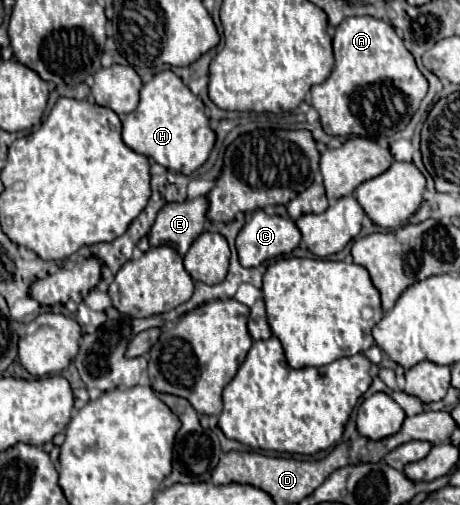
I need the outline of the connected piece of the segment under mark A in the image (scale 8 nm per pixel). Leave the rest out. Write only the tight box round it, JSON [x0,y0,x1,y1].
[310,16,428,140]

